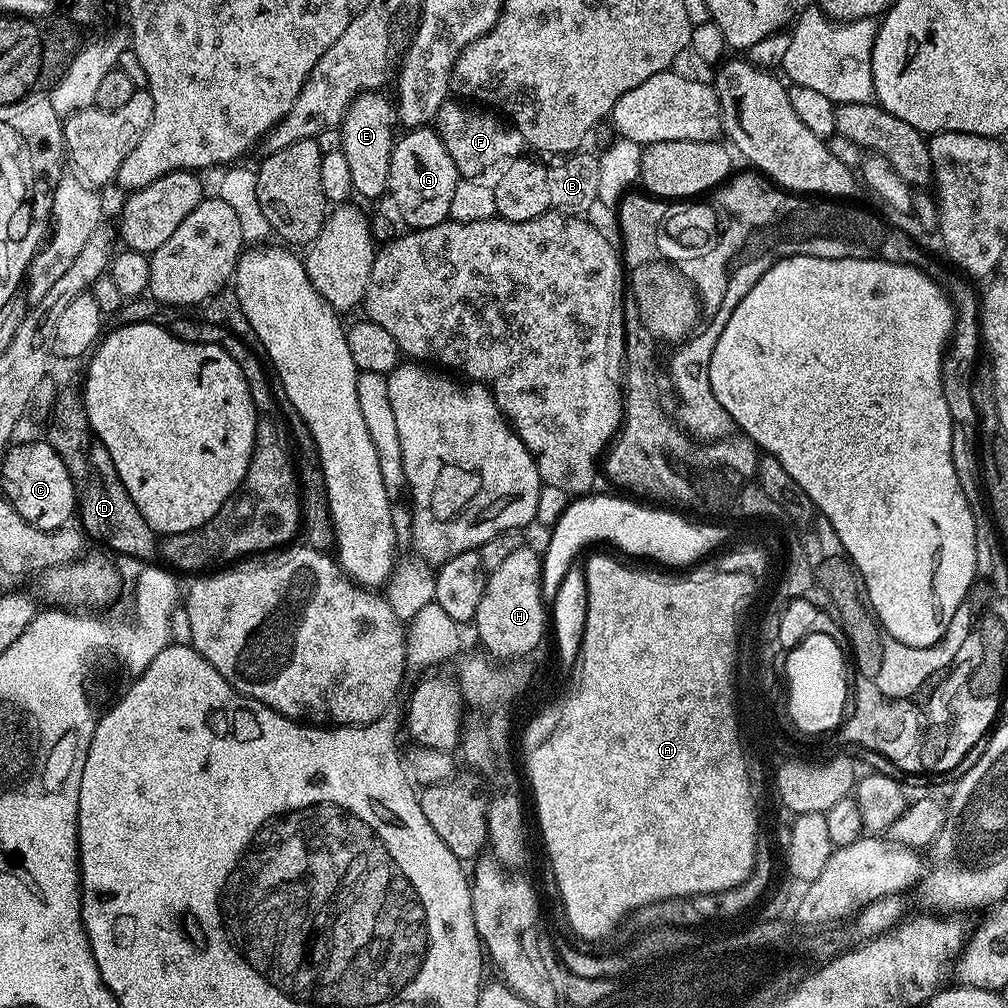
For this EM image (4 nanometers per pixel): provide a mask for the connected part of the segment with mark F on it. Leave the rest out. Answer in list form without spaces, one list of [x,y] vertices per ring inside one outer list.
[[[456,100],[444,103],[434,121],[434,126],[454,160],[461,179],[476,180],[480,185],[495,189],[516,159],[525,149],[524,139],[518,129],[510,127],[505,121],[498,122],[493,113],[482,110],[478,113]]]

